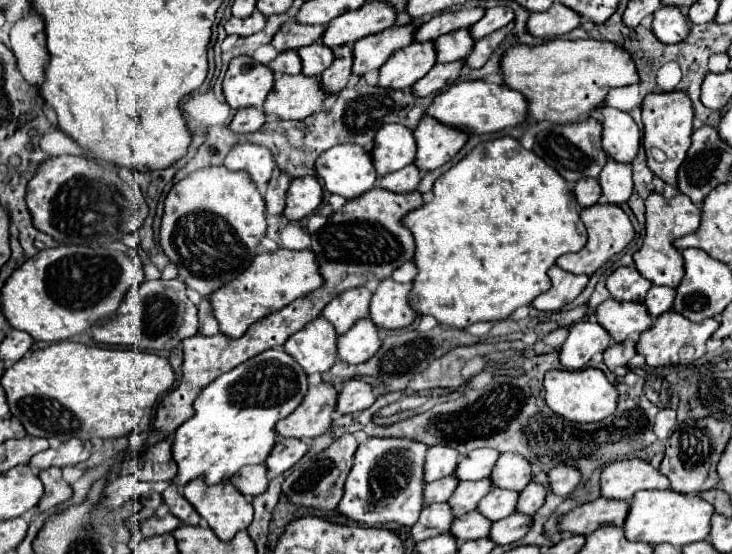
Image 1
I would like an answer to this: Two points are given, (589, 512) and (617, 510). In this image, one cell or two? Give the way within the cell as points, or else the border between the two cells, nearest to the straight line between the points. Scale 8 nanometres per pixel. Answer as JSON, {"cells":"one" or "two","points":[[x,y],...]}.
{"cells":"one","points":[[598,516]]}

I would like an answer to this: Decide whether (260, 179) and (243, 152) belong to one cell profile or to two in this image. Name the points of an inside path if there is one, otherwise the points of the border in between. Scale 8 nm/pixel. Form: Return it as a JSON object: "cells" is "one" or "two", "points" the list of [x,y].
{"cells":"one","points":[[256,164]]}

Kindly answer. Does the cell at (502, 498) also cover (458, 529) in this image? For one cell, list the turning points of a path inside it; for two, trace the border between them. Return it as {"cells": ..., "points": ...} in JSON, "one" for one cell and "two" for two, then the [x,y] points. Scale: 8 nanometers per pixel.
{"cells":"two","points":[[477,509],[478,511],[482,512],[482,515],[485,515],[488,519],[491,519],[493,522]]}

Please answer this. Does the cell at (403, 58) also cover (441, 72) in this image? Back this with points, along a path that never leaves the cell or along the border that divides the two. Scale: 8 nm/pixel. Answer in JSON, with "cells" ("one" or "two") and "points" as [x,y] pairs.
{"cells":"two","points":[[412,88],[414,83],[422,79],[437,62]]}

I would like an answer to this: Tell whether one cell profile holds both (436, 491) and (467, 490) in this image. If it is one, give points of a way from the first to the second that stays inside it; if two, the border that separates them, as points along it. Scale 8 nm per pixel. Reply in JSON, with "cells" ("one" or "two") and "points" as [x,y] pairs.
{"cells":"two","points":[[449,501],[451,499],[451,496],[454,494],[456,487],[458,487],[458,485],[461,482]]}

